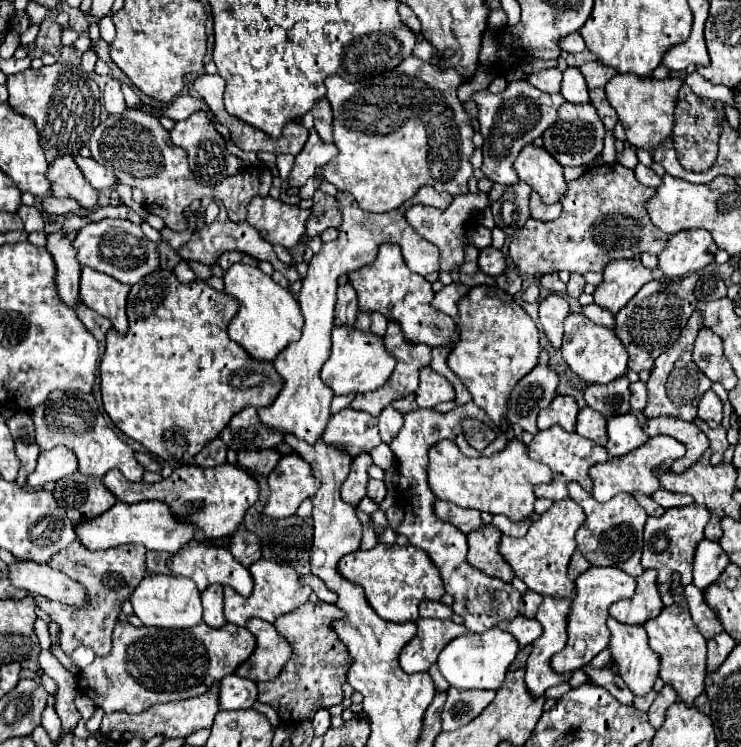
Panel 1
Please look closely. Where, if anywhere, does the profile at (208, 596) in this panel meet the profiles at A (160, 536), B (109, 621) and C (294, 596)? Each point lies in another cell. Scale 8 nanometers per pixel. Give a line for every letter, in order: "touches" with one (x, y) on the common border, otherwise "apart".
A: apart
B: apart
C: touches (224, 614)

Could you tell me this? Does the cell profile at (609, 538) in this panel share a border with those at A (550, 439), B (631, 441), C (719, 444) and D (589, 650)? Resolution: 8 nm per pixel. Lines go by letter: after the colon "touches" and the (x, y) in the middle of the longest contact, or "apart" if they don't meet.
A: touches (578, 483)
B: apart
C: apart
D: touches (615, 568)

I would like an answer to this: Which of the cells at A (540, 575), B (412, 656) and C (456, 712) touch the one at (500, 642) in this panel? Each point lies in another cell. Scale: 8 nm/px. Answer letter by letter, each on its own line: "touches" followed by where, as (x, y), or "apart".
A: apart
B: touches (448, 643)
C: touches (473, 688)

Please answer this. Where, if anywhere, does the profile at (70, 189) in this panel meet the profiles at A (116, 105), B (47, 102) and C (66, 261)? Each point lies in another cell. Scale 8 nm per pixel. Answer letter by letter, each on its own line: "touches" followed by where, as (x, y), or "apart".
A: apart
B: touches (67, 153)
C: apart

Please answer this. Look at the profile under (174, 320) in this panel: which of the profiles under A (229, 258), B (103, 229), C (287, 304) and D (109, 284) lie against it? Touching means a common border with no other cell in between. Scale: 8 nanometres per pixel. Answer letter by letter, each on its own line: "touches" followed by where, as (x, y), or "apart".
A: apart
B: touches (145, 277)
C: touches (235, 341)
D: touches (125, 314)

